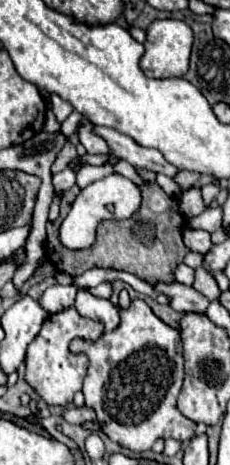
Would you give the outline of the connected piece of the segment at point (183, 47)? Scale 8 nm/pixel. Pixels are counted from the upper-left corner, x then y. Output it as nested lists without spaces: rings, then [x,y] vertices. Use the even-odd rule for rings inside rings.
[[[175,19],[153,21],[147,29],[145,55],[141,59],[143,73],[155,79],[183,77],[189,69],[193,41],[193,31],[187,23]]]

